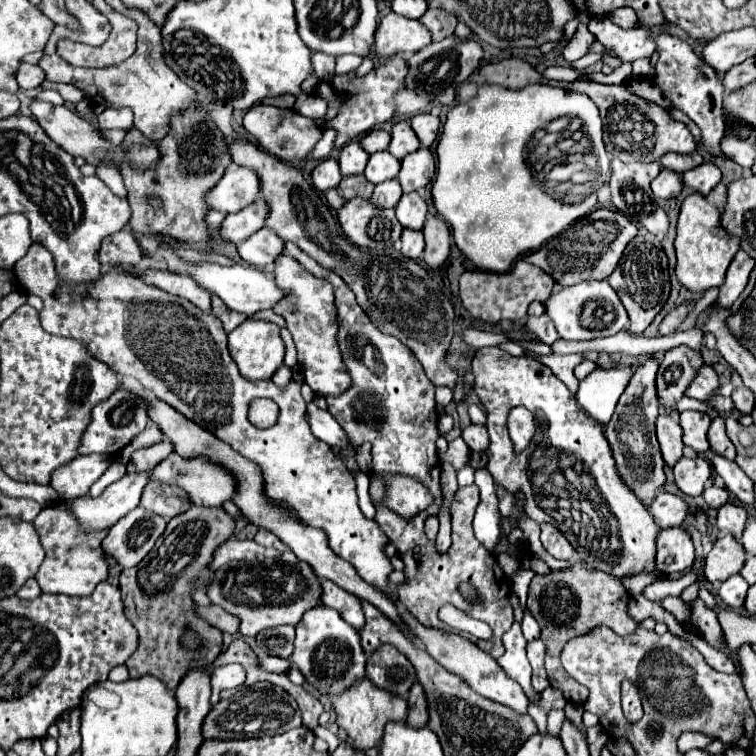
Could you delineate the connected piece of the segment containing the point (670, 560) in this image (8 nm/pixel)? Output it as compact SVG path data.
M668 527L660 529L656 537L656 569L660 573L672 575L692 567L694 563L694 543L686 529Z

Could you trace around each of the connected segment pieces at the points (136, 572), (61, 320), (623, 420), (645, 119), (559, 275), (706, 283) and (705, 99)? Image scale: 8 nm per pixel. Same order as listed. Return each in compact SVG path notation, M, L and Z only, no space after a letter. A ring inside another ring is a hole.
M190 507L186 513L170 519L166 531L156 541L154 549L130 569L120 575L120 591L124 601L124 613L140 633L140 645L136 653L126 661L132 679L142 675L158 677L170 691L176 691L182 677L198 667L210 665L222 651L222 631L194 613L192 587L208 581L208 565L218 545L234 535L236 521L222 507ZM184 631L192 631L200 637L198 649L186 649L182 645Z
M32 243L28 249L28 261L26 259L18 261L14 265L14 275L20 287L28 295L36 295L44 301L44 309L40 311L40 325L46 333L82 341L86 349L98 361L106 363L112 371L124 377L138 379L144 385L144 389L152 391L158 399L172 405L186 419L214 433L218 439L228 443L234 451L242 453L242 457L256 463L264 477L264 497L270 503L286 507L286 509L294 509L298 521L304 525L324 529L324 533L328 535L330 549L338 557L350 561L358 569L362 579L366 579L368 583L374 583L374 587L382 589L384 593L390 593L388 575L392 571L392 565L390 565L390 559L382 551L384 545L388 543L388 537L384 535L384 531L378 527L376 521L370 521L362 515L358 507L356 481L350 469L346 467L346 463L332 453L330 445L326 445L324 441L318 441L310 433L310 427L306 425L306 403L300 395L302 383L290 381L286 387L276 387L270 379L268 381L244 379L238 373L238 367L234 365L232 357L228 355L226 331L222 329L222 321L218 317L214 317L212 313L200 311L196 305L192 305L190 301L182 297L174 297L154 285L144 283L140 277L136 277L134 273L128 273L120 265L112 265L96 281L86 285L86 295L82 293L82 299L70 305L62 305L56 297L62 281L58 279L54 257L44 245ZM258 397L268 397L280 407L278 421L270 429L258 429L246 417L248 403Z
M650 357L638 373L630 379L630 385L624 389L616 411L612 419L606 425L606 439L612 449L612 457L616 459L616 469L620 479L634 491L634 495L640 499L642 505L650 505L658 493L658 489L666 483L664 475L664 459L660 455L660 447L654 433L654 421L658 417L660 401L656 393L656 371L658 371L658 359Z
M574 81L574 89L586 93L596 103L604 123L606 151L624 163L630 163L630 161L652 163L666 153L688 154L696 149L696 141L684 123L674 121L668 115L668 111L658 109L658 105L650 105L650 101L642 101L634 93L630 93L624 85Z
M596 209L586 219L578 219L558 237L546 241L538 251L528 253L524 261L544 269L558 285L568 287L586 279L608 279L608 275L616 269L626 245L630 239L638 235L638 227L618 211Z
M692 193L684 199L680 209L680 219L676 227L676 275L678 281L688 287L690 291L704 293L710 287L720 287L726 275L726 269L734 255L740 251L738 237L732 237L724 231L720 223L720 211L706 201L700 193Z
M664 33L656 37L658 43L658 53L660 59L656 63L656 77L654 81L658 81L658 85L662 87L662 91L666 93L666 97L670 97L670 101L674 101L674 107L684 111L698 127L702 133L702 147L704 151L708 151L712 157L720 157L722 149L720 149L720 141L726 133L726 123L724 123L724 115L722 115L722 97L724 97L724 89L720 79L716 77L716 71L706 65L686 41L680 41L678 37Z

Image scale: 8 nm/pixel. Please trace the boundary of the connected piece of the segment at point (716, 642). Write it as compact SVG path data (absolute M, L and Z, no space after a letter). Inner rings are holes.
M696 599L690 605L694 609L692 609L692 619L688 623L694 625L702 633L702 637L706 639L708 645L714 645L716 649L722 649L722 651L726 651L730 655L730 647L724 643L724 635L722 635L722 627L718 623L716 611L708 609L700 599Z

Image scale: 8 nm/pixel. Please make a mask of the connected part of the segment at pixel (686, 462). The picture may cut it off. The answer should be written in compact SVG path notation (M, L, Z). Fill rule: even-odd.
M682 457L676 465L674 465L674 479L676 485L682 493L686 495L700 495L704 491L704 483L710 477L710 463L702 457L694 457L694 459L686 459Z

